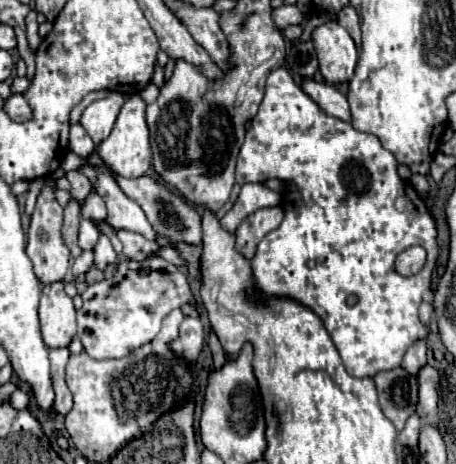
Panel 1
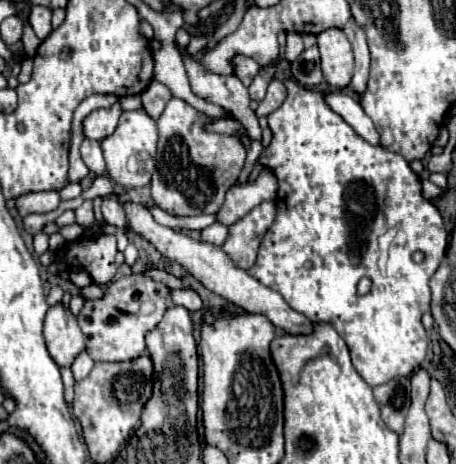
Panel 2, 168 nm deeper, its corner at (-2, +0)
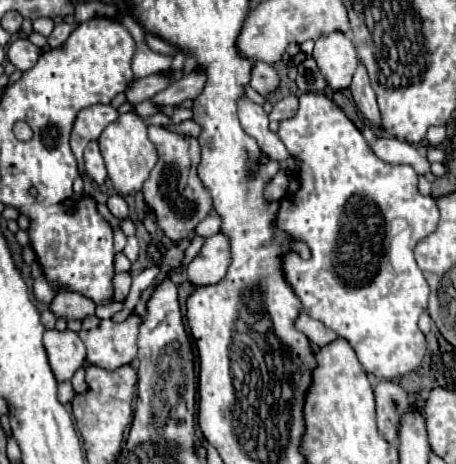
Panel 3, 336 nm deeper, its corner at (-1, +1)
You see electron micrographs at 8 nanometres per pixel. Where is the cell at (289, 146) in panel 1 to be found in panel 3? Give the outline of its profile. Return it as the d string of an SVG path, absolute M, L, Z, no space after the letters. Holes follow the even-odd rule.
M301 94L297 114L289 120L279 122L277 136L287 146L289 154L299 162L295 168L299 190L293 194L285 194L285 198L281 198L277 210L277 228L289 234L291 238L305 242L311 250L309 260L303 260L293 250L281 256L281 270L285 282L301 300L305 314L309 314L315 320L321 320L327 328L331 328L337 336L345 338L353 346L367 374L373 374L381 380L393 380L417 370L427 350L427 342L417 326L417 320L427 310L429 286L421 270L417 268L415 258L413 262L405 262L403 274L397 274L391 268L389 244L393 232L387 226L393 220L403 218L409 224L409 236L413 236L415 246L417 240L423 240L437 230L437 202L431 196L419 194L417 174L411 166L387 164L381 158L377 158L375 152L367 146L357 126L325 94Z

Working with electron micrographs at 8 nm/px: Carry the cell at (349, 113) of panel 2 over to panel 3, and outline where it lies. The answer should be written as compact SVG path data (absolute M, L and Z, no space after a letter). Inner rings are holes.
M363 126L361 134L365 136L369 148L385 162L389 164L411 164L411 168L423 176L429 172L429 162L427 158L419 156L417 148L405 142L399 142L397 138L389 138L389 136L377 136L375 130L371 126Z

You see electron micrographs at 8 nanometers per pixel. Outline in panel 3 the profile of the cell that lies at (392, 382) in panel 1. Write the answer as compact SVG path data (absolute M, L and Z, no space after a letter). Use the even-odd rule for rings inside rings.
M389 380L375 384L375 402L377 402L377 428L381 436L389 442L397 442L401 418L409 412L409 394L407 390Z

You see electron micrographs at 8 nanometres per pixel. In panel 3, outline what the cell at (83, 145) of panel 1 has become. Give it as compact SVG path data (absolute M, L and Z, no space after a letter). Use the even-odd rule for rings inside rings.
M89 142L85 148L85 172L87 176L91 176L97 184L103 184L107 178L107 170L105 170L105 162L103 156L99 152L99 144L97 142Z

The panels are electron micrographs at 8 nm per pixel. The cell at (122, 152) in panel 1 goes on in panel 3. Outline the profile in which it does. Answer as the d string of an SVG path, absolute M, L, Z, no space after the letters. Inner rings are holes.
M133 112L121 114L113 124L105 128L105 132L99 136L99 148L105 158L109 178L117 192L123 196L135 196L143 188L143 182L149 178L153 166L157 164L157 150L147 136L147 124Z

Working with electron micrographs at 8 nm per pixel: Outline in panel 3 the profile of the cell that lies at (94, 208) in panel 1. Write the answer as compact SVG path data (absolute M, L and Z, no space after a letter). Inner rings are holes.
M119 194L109 196L109 200L107 200L107 208L111 210L111 214L113 214L117 220L125 220L125 218L129 218L127 202L125 202L123 196L119 196Z

